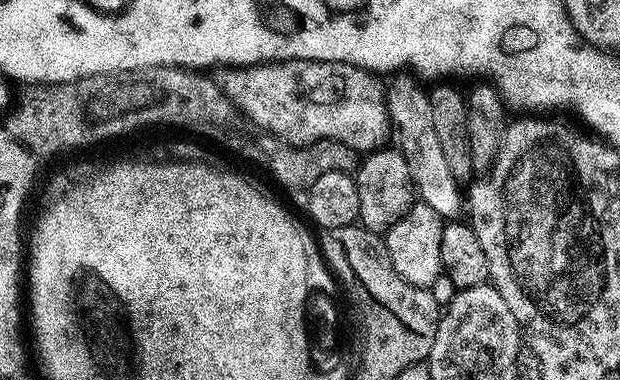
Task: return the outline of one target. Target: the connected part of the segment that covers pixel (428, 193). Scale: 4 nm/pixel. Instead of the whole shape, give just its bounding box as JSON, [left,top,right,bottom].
[386,75,464,219]

